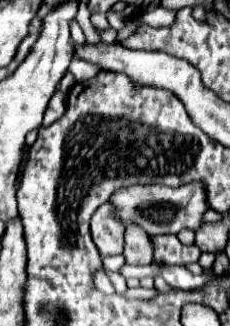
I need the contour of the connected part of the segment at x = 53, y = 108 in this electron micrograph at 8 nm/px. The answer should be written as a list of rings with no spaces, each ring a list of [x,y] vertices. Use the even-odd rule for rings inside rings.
[[[56,91],[54,97],[48,103],[48,109],[44,113],[44,125],[52,125],[56,119],[60,119],[60,115],[64,115],[64,107],[66,107],[67,93]]]

